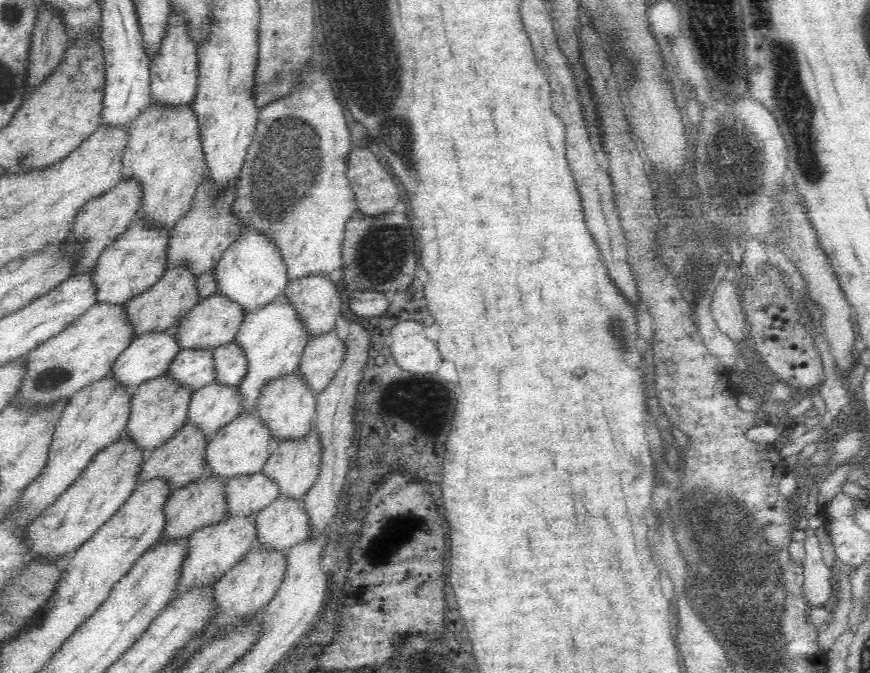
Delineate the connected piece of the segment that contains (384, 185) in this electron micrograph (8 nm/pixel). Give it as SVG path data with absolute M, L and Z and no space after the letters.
M366 147L349 151L345 170L360 213L368 216L384 214L401 200L387 167Z

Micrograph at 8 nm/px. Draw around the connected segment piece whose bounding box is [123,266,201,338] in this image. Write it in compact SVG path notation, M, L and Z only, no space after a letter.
M179 266L167 270L158 282L154 283L142 294L138 294L129 302L123 305L127 320L132 326L132 335L134 338L146 333L155 333L156 331L170 331L178 327L178 324L184 314L190 311L200 301L198 290L196 288L196 278L194 275Z

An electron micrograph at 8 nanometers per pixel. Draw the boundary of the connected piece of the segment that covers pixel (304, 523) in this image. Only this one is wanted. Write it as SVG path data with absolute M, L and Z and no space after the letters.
M278 497L270 506L259 510L254 516L258 547L270 551L288 552L304 539L308 539L308 515L302 502Z

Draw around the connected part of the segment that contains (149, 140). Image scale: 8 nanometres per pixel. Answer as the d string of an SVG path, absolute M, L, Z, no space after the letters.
M148 105L148 108L138 115L128 126L126 146L122 150L122 178L124 181L136 179L142 187L142 200L138 208L137 218L148 223L148 227L160 227L170 232L174 225L190 210L196 189L206 175L206 159L200 147L198 121L192 111L192 106L160 107Z

